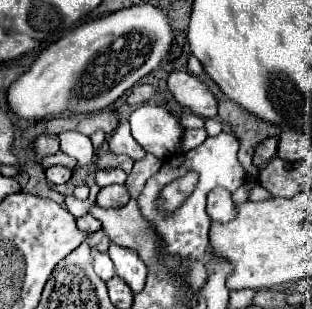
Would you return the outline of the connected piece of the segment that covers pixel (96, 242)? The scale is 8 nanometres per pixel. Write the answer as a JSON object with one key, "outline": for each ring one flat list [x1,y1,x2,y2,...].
{"outline":[[103,230,89,234,89,238,87,238,85,242,87,242,93,250,99,250,99,252,107,252,107,248,109,248,109,238,107,238,107,234,105,234]]}

